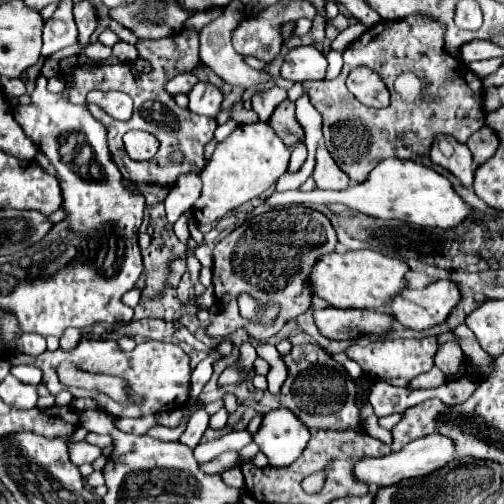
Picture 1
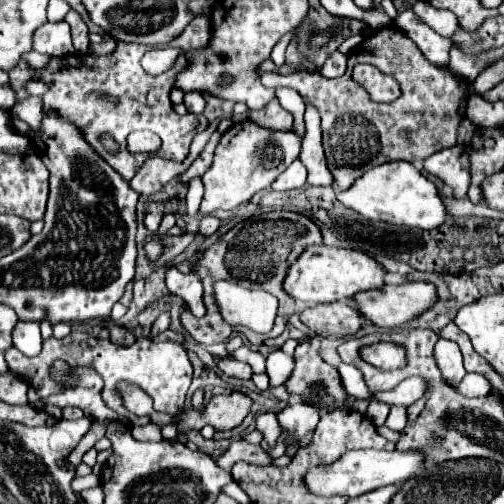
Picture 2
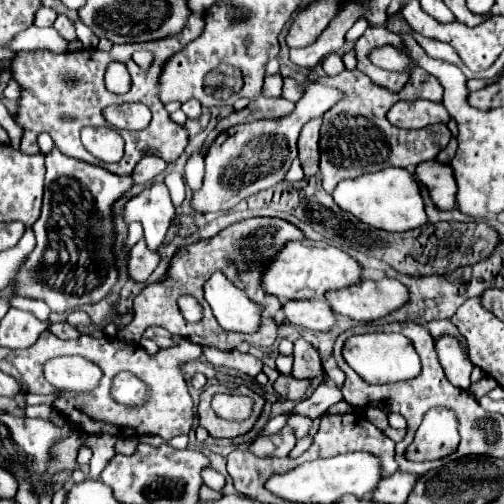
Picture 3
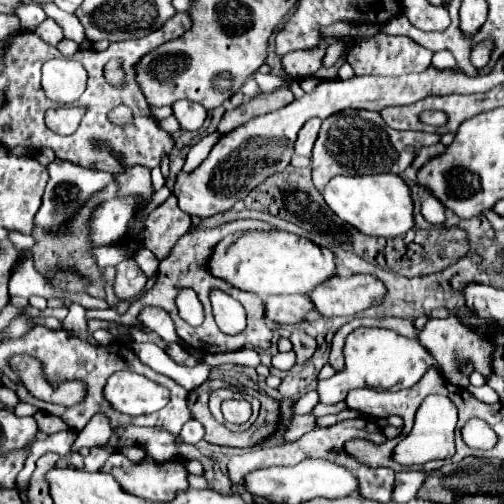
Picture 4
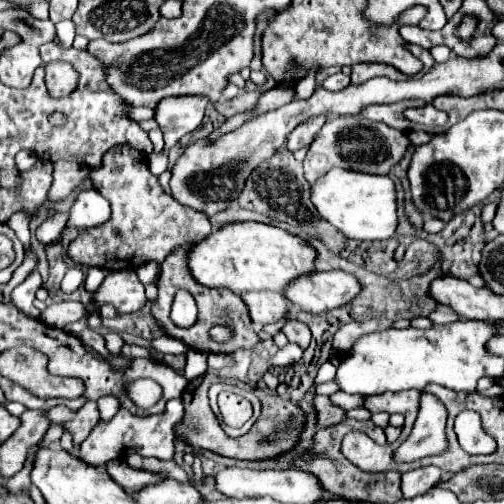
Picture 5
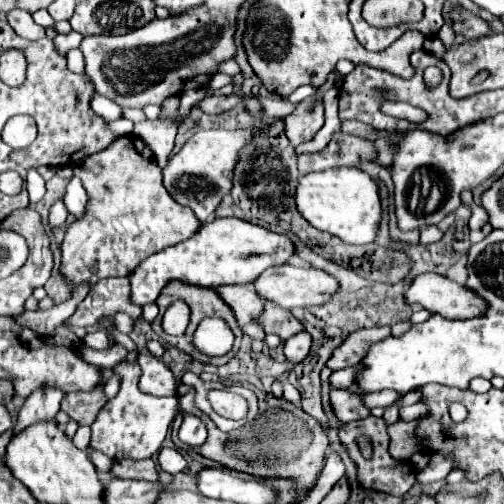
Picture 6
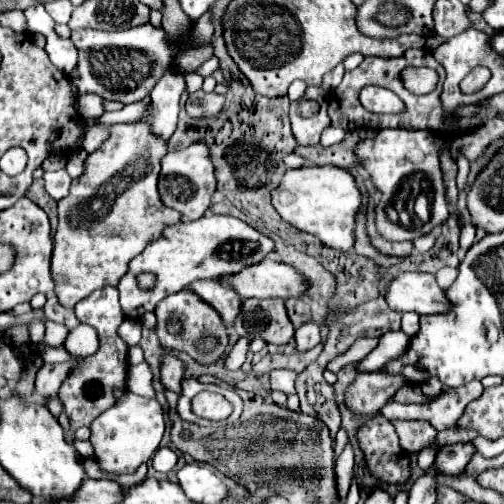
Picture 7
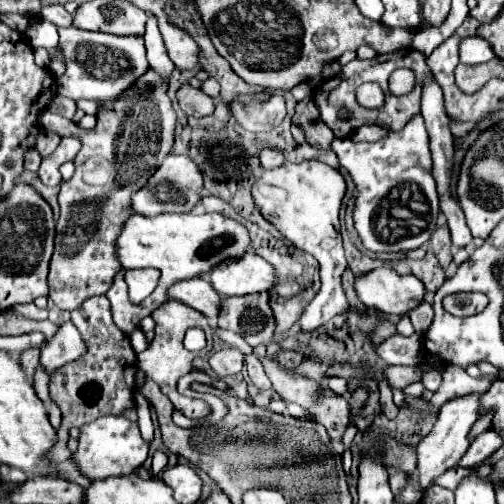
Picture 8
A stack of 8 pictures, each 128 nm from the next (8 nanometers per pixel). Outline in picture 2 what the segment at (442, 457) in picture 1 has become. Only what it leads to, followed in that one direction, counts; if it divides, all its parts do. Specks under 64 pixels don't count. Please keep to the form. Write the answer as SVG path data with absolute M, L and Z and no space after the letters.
M352 450L340 456L340 460L332 464L322 464L310 468L302 482L304 486L316 494L316 496L346 496L346 498L356 498L364 492L372 492L382 486L390 484L400 484L406 478L410 478L422 464L422 456L416 452L378 452L378 450Z

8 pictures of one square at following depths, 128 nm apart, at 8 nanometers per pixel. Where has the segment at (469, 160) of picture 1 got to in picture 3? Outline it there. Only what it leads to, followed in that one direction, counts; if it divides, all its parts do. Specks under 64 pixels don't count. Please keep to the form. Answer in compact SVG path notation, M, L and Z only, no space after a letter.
M428 160L416 166L416 178L424 184L438 210L452 210L456 206L456 182L448 164Z

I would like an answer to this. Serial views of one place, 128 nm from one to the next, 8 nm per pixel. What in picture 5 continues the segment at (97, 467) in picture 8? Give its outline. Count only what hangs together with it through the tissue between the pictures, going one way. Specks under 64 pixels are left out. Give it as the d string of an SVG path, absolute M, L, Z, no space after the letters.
M180 398L168 400L166 410L162 414L150 414L150 416L136 416L128 408L120 408L114 418L110 420L100 420L90 436L80 444L78 456L88 462L88 464L106 464L110 460L126 458L130 454L140 454L140 456L154 456L160 460L170 460L174 456L174 424L182 420L184 416L184 406Z

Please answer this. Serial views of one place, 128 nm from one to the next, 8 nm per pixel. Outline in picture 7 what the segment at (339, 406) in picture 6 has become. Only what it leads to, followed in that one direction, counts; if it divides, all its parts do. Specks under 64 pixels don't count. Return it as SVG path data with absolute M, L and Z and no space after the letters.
M382 370L362 372L348 386L346 402L358 414L376 414L404 384L404 376L392 376Z

